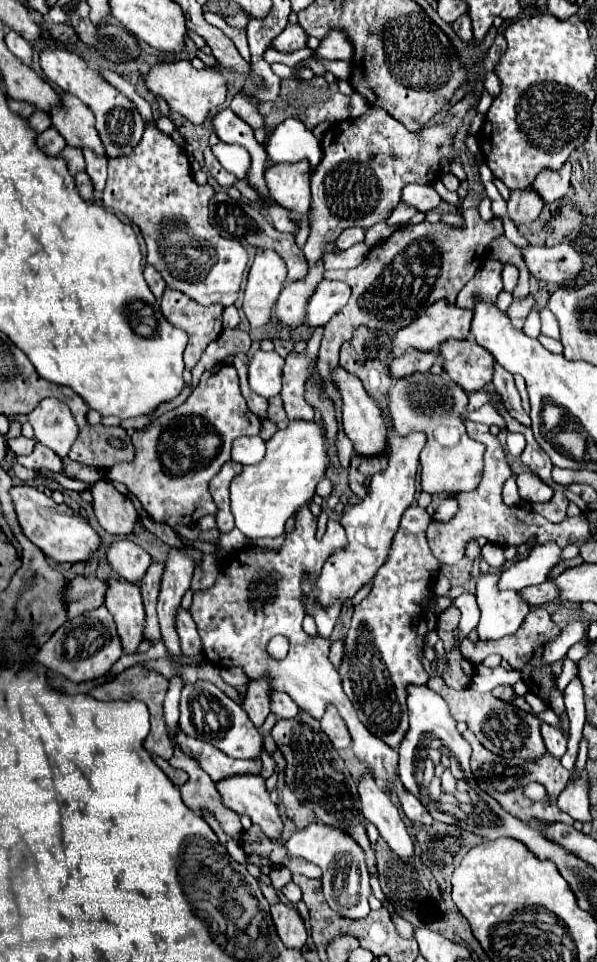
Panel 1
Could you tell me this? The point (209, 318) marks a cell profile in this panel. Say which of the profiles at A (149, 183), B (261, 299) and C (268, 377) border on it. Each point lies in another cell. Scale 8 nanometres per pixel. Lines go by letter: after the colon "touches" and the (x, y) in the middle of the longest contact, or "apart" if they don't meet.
A: touches (195, 300)
B: apart
C: apart

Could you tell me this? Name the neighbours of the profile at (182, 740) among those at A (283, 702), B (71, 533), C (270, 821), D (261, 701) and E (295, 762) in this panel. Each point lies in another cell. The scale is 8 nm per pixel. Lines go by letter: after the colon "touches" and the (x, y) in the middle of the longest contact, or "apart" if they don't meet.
A: apart
B: apart
C: touches (237, 773)
D: apart
E: apart

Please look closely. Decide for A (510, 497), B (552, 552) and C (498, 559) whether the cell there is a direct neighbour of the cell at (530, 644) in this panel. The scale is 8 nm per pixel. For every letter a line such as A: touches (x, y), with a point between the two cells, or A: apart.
A: apart
B: apart
C: apart

